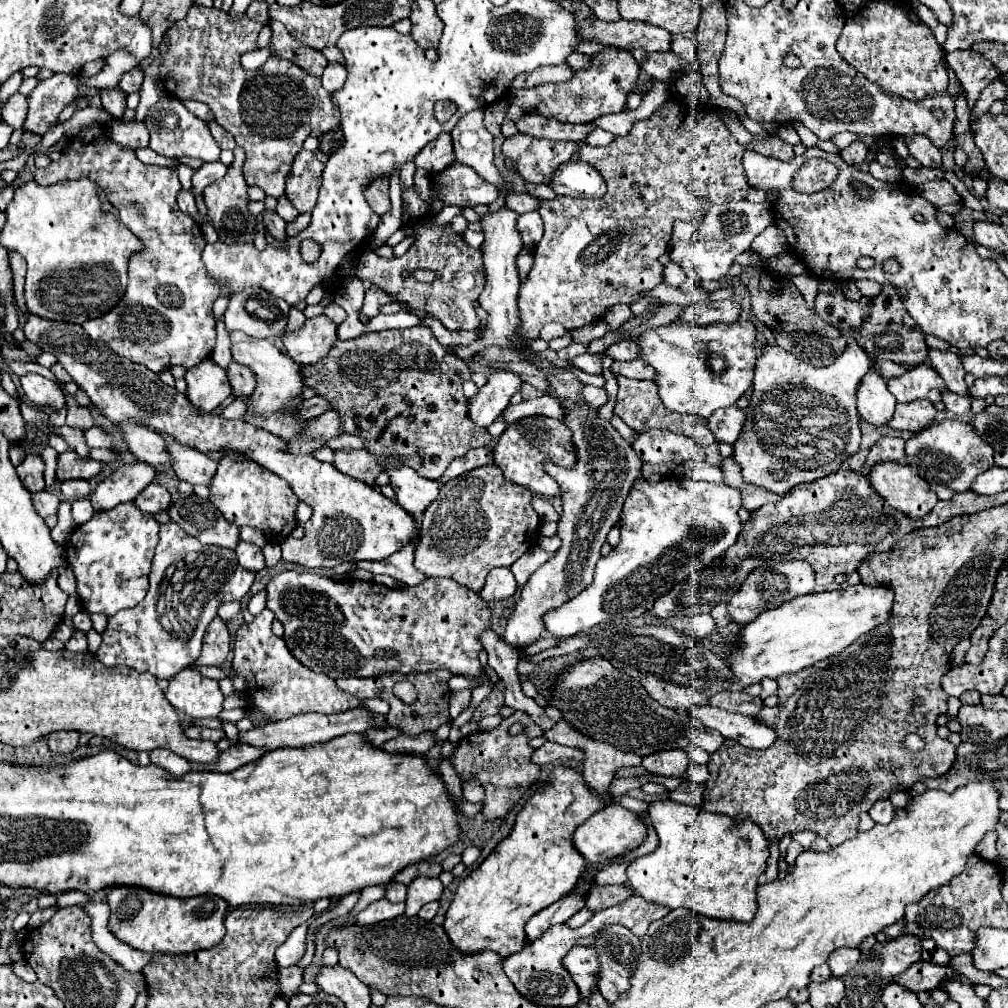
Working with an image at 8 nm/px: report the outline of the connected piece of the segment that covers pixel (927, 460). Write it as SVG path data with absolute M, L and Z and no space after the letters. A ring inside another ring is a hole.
M942 419L940 423L926 427L906 441L906 463L918 471L924 481L946 485L956 493L968 491L968 483L994 465L992 453L994 449L984 439L980 439L976 429L970 423L958 419Z

